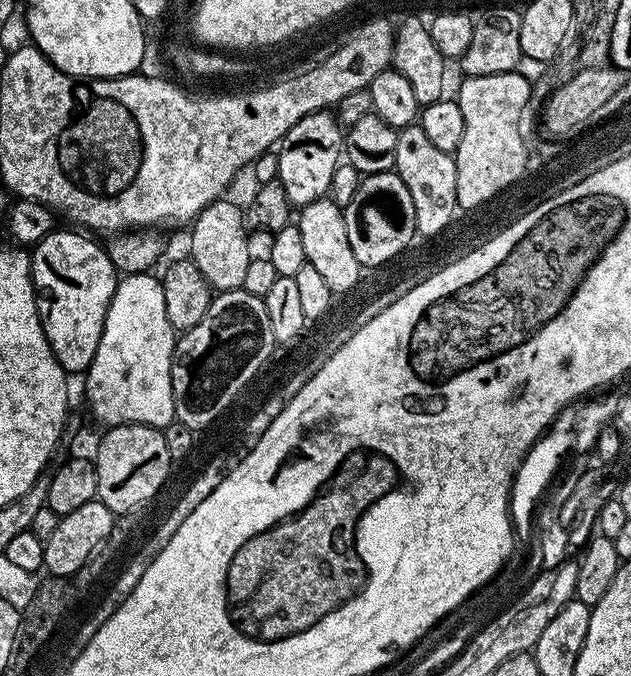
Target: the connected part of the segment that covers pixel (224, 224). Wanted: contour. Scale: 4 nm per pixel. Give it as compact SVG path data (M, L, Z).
M223 198L218 199L196 216L189 234L191 236L189 257L192 263L198 266L198 270L201 270L210 288L221 292L243 287L246 269L252 259L246 238L248 232L243 209L226 202Z

